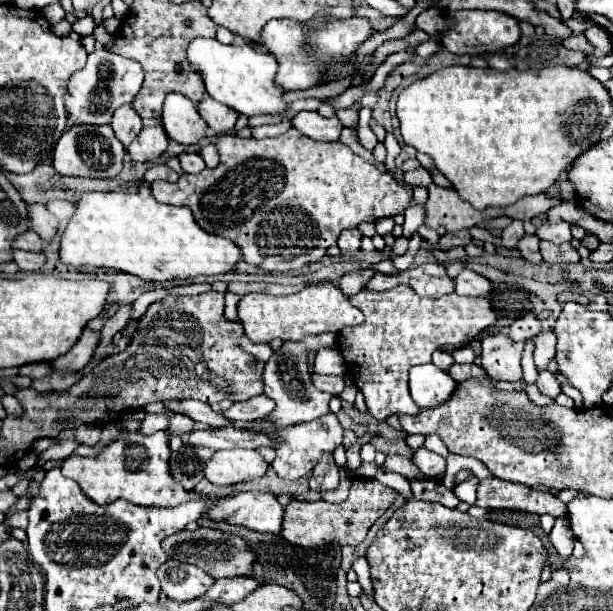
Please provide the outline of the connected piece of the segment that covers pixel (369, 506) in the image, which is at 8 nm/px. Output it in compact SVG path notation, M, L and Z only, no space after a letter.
M352 478L350 496L340 504L330 504L324 500L303 502L292 500L286 506L282 536L296 546L302 548L318 548L330 542L338 544L360 544L366 538L370 526L386 512L386 508L396 500L398 492L392 488L384 488L376 478Z

